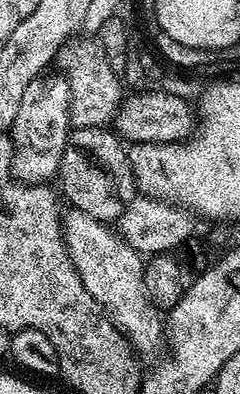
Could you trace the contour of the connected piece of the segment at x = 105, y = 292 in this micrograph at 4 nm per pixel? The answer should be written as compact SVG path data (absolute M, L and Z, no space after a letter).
M71 209L68 212L62 216L63 240L85 289L89 289L89 297L97 301L103 313L110 317L111 324L140 356L164 350L165 319L145 293L144 256L125 242L114 226L89 217L84 211Z

